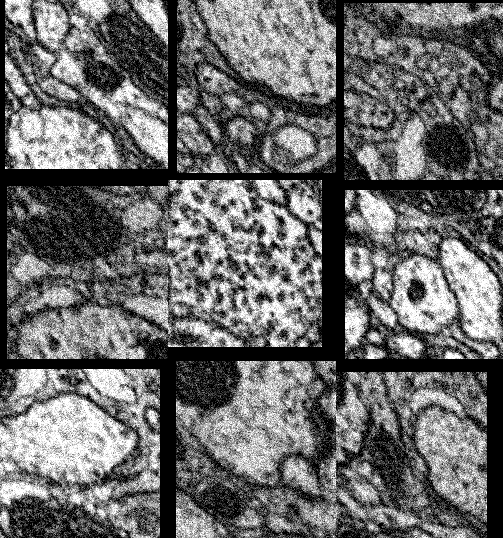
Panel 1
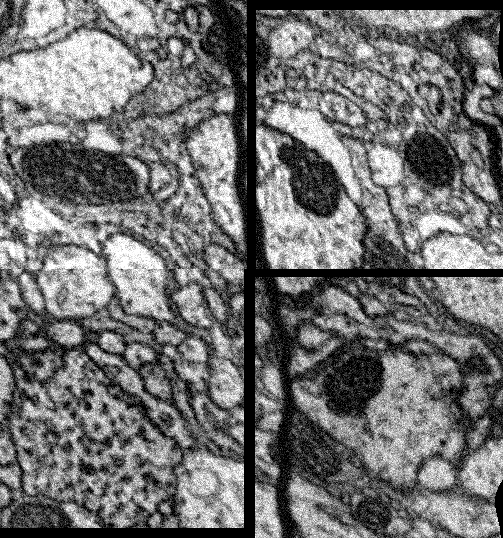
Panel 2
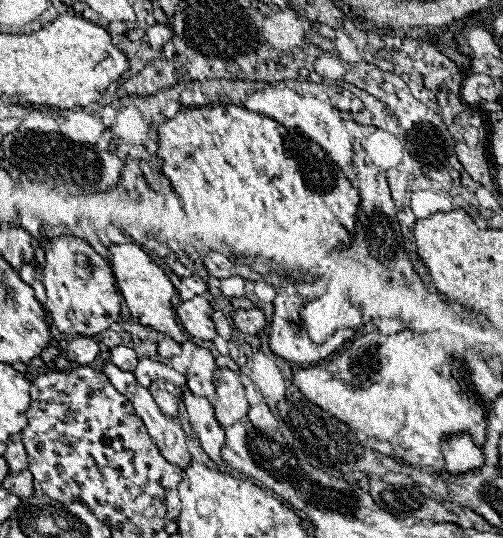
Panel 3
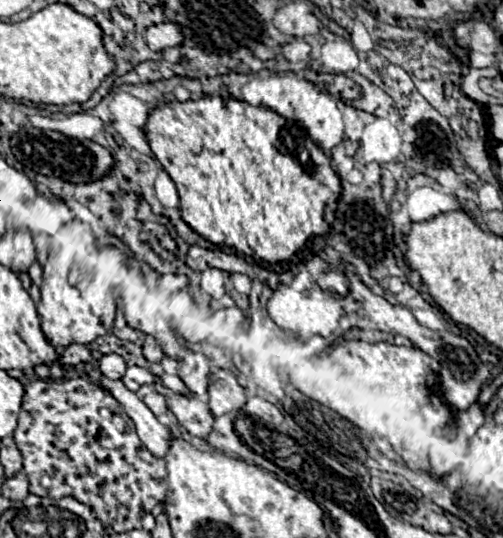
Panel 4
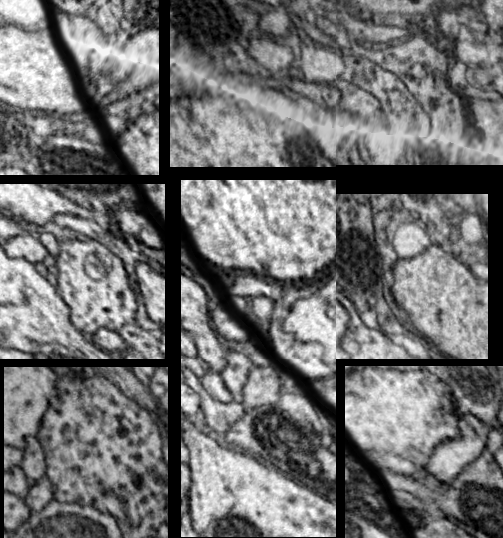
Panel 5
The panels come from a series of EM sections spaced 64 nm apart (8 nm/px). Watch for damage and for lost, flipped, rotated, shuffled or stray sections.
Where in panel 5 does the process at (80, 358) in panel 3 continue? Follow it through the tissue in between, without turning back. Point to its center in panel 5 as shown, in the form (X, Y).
(106, 340)

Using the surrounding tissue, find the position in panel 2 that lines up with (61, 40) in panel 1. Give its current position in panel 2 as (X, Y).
(236, 399)

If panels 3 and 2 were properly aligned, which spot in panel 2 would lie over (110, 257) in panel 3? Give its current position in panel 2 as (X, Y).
(107, 256)

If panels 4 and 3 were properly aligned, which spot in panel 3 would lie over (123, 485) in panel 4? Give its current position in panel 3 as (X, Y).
(134, 494)

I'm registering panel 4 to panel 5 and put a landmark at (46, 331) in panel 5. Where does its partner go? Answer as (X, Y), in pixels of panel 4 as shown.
(26, 349)

